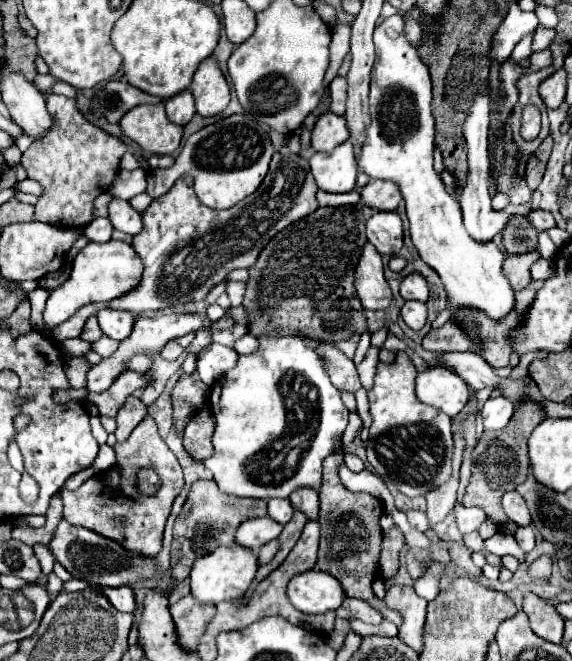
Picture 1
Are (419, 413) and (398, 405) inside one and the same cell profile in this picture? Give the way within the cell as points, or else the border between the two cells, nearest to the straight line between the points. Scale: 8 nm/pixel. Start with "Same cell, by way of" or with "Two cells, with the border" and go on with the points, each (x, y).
Same cell, by way of (408, 408)

